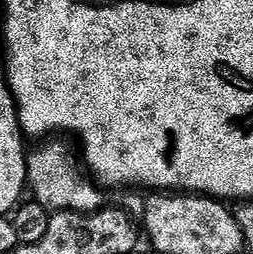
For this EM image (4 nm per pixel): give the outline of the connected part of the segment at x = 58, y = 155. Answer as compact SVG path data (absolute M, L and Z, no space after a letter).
M53 142L42 143L45 145L38 152L30 151L27 156L29 161L27 166L28 191L31 193L32 199L42 204L46 211L50 214L54 212L87 214L88 212L100 212L101 209L111 205L128 213L134 220L144 219L146 197L142 193L130 189L114 189L108 194L104 187L98 186L80 167L77 169L69 161L69 152L63 145L49 143Z

